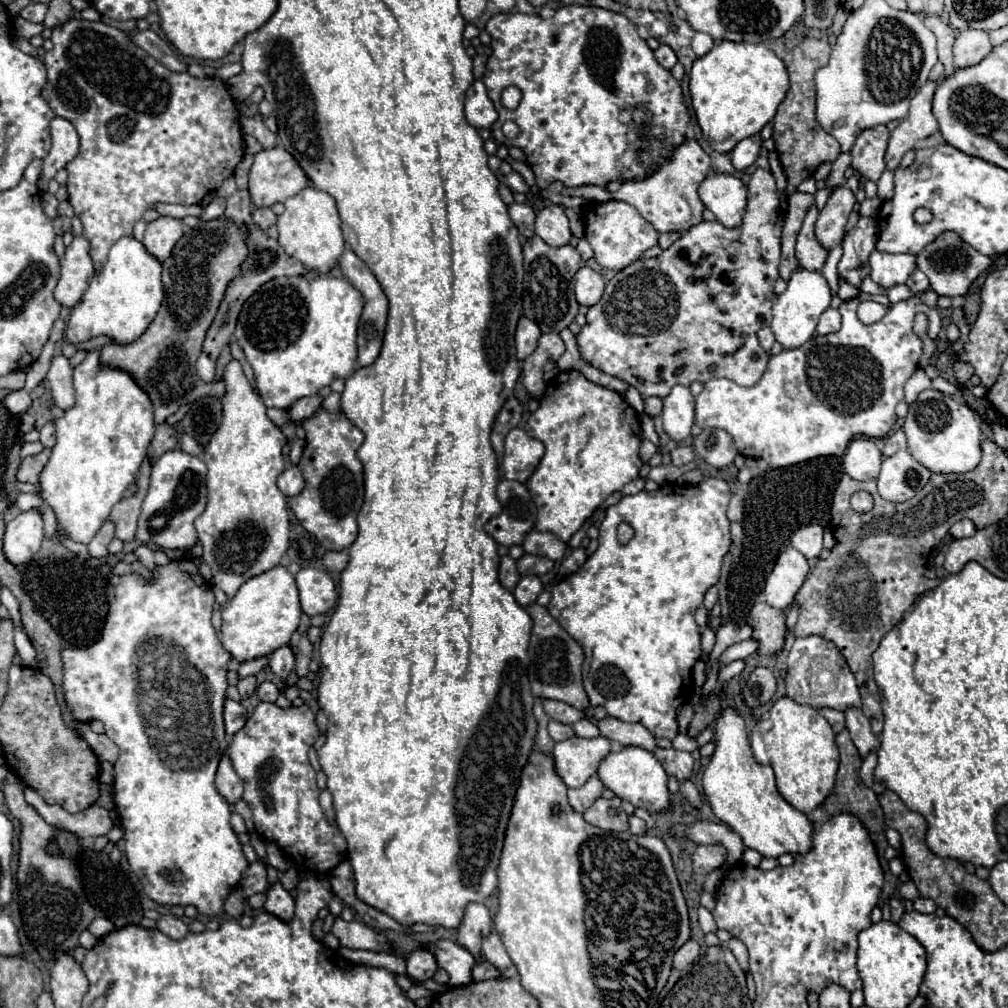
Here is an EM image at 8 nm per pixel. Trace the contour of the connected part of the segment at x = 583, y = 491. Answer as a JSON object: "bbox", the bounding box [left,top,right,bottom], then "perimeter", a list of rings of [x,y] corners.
{"bbox":[524,370,642,542],"perimeter":[[[570,370],[558,374],[552,382],[546,384],[546,390],[540,398],[540,406],[528,418],[524,430],[532,434],[532,438],[540,440],[546,446],[546,452],[534,470],[534,474],[526,480],[526,488],[536,502],[536,524],[538,532],[552,532],[562,542],[568,542],[570,536],[580,530],[580,526],[590,518],[590,514],[616,490],[622,490],[624,484],[638,478],[638,470],[642,460],[638,456],[638,446],[642,440],[642,430],[638,422],[638,414],[626,400],[604,386],[588,382],[580,372]]]}

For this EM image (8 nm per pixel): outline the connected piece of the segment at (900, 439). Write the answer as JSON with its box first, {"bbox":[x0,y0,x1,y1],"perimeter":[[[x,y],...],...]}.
{"bbox":[882,430,906,456],"perimeter":[[[896,430],[892,436],[886,438],[882,454],[884,456],[892,456],[892,454],[896,454],[902,448],[906,448],[906,436],[904,436],[904,430]]]}

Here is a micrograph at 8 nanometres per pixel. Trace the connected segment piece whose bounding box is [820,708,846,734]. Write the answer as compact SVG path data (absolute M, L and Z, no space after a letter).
M822 708L820 714L824 714L824 718L830 722L834 734L838 734L840 730L844 730L846 726L846 720L844 720L844 712L838 712L838 710L832 710L832 708Z

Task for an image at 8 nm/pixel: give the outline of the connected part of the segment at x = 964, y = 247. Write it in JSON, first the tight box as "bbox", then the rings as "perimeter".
{"bbox":[918,232,992,298],"perimeter":[[[952,232],[940,236],[936,242],[926,246],[918,254],[918,270],[922,270],[930,278],[932,290],[940,296],[950,296],[950,298],[964,296],[968,292],[972,280],[980,272],[984,272],[990,264],[992,264],[990,256],[984,256],[984,254],[976,252],[972,246],[968,246],[964,240],[956,238],[956,234],[952,234]]]}

